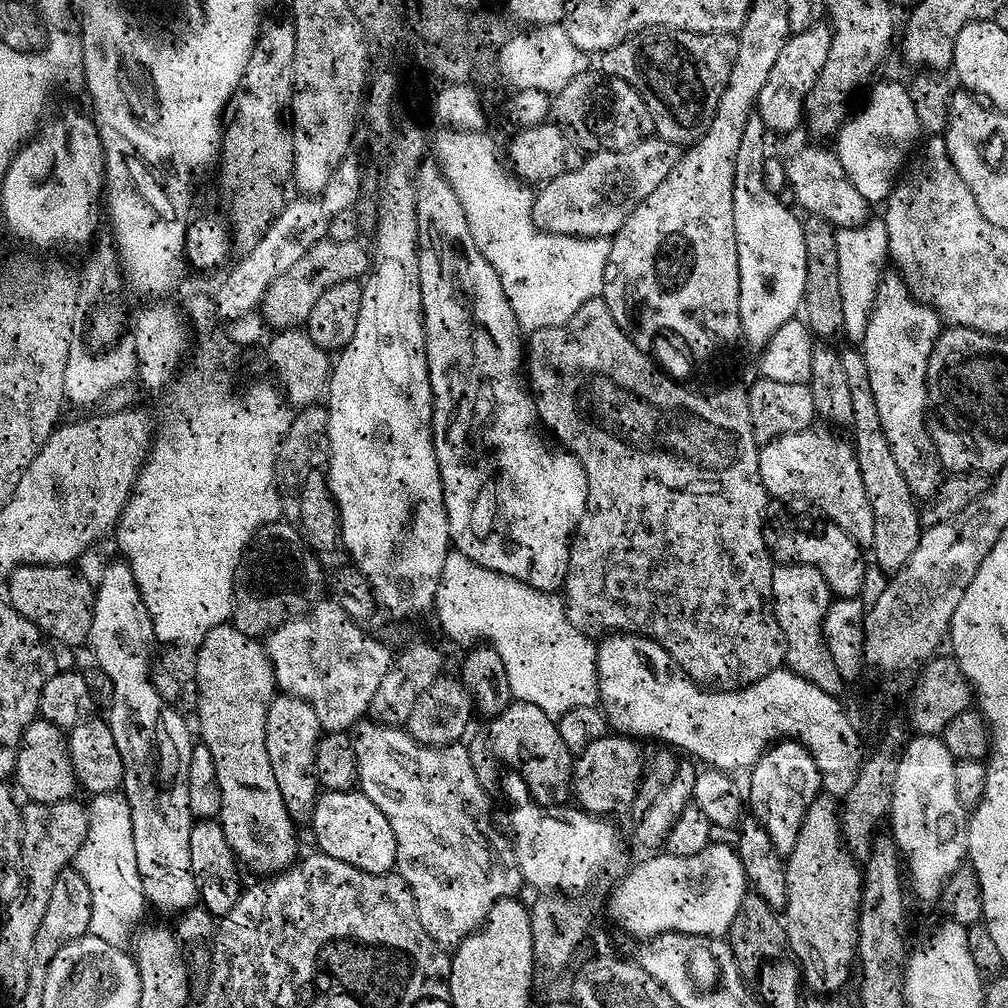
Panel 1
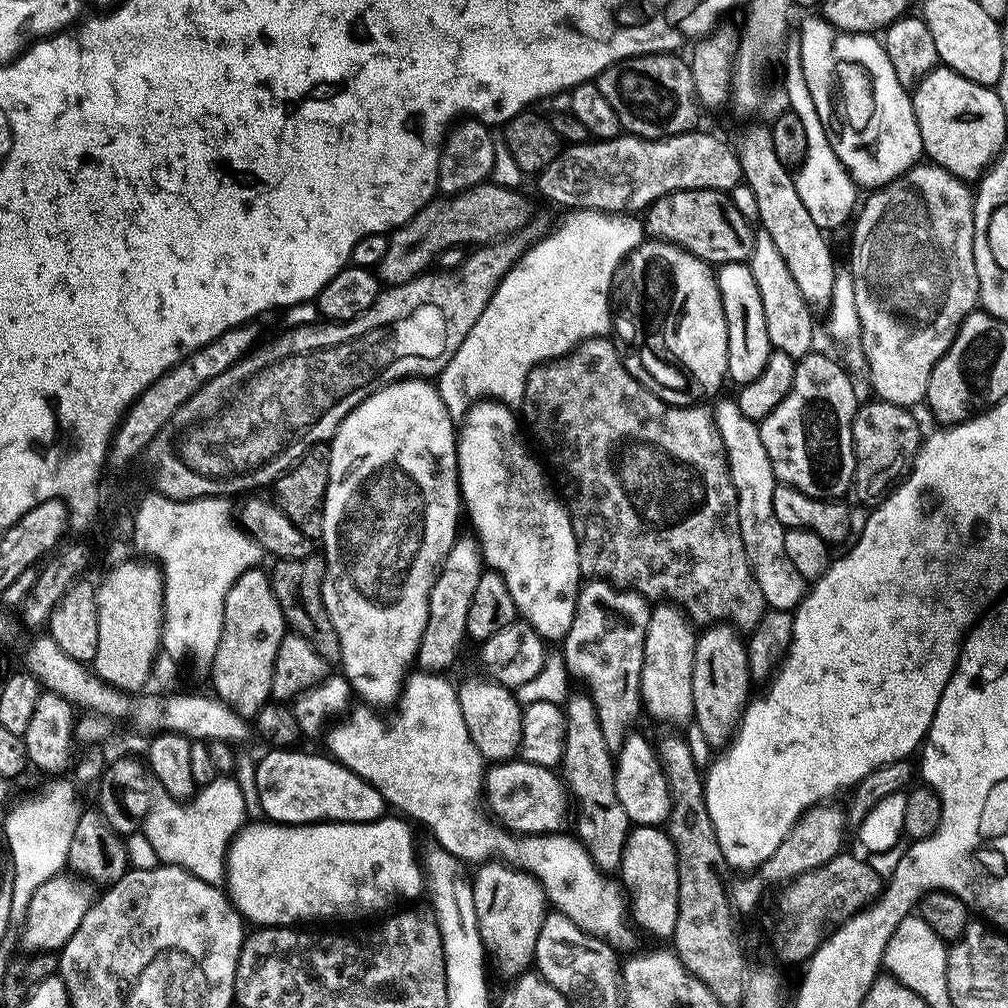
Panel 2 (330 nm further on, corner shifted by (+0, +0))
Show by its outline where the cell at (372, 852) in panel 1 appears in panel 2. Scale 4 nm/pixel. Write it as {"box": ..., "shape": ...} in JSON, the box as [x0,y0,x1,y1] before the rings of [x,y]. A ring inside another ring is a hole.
{"box":[256,750,386,824],"shape":[[[268,750],[256,768],[256,796],[269,821],[278,824],[368,824],[385,815],[386,801],[377,788],[370,786],[370,782],[351,772],[331,755],[315,756],[312,752],[296,751],[300,750]]]}

